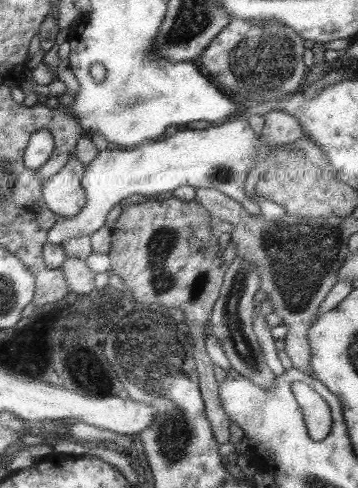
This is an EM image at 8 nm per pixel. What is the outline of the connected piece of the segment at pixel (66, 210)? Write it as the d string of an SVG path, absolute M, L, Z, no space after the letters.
M73 156L63 165L63 168L49 177L41 187L41 195L45 207L55 213L60 220L73 217L85 203L85 193L79 184L84 165Z

